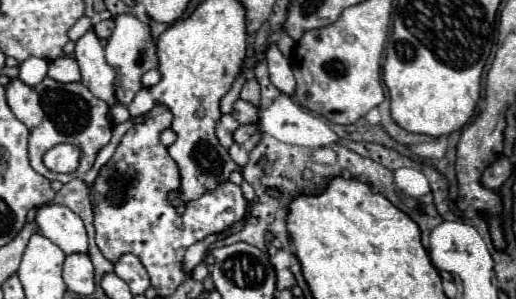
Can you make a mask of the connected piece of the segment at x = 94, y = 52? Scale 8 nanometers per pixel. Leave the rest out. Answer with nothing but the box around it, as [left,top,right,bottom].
[74,29,116,105]

